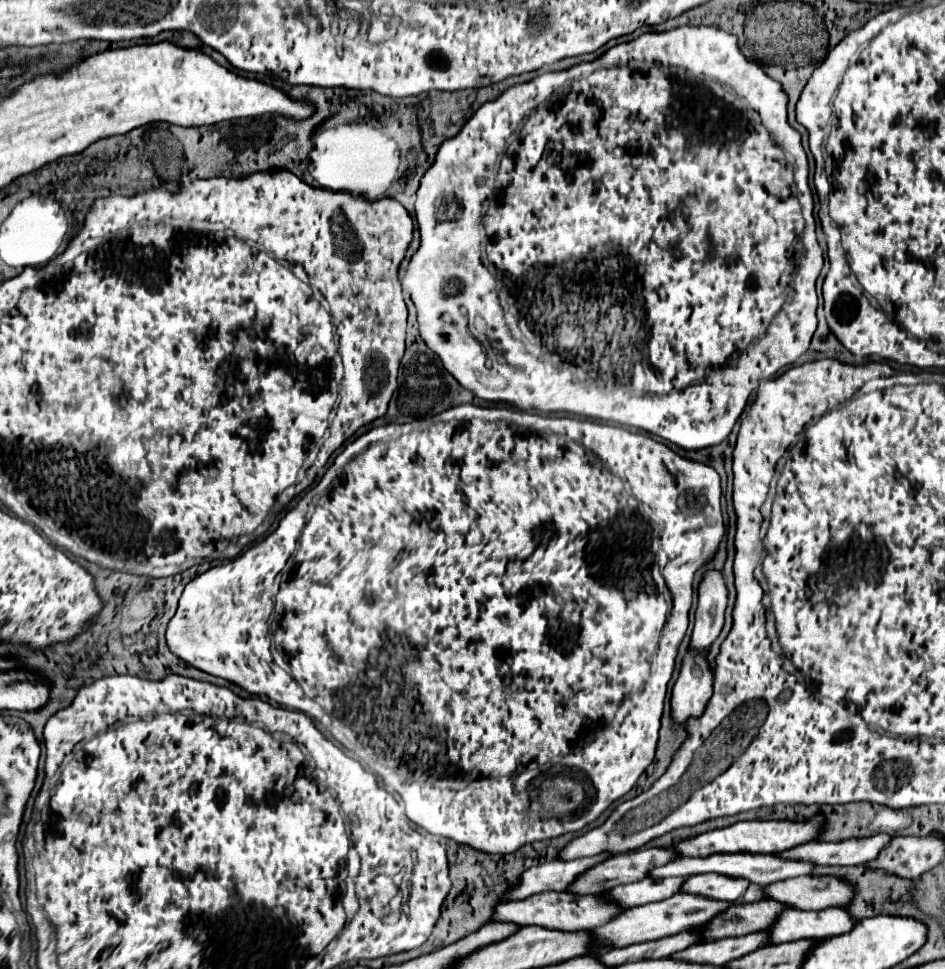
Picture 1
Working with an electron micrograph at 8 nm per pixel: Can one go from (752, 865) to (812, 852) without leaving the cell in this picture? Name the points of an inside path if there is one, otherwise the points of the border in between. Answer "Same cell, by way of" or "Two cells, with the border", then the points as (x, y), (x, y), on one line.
Two cells, with the border (781, 853), (781, 855), (785, 859), (795, 861), (805, 860), (806, 862), (817, 864), (817, 867)

